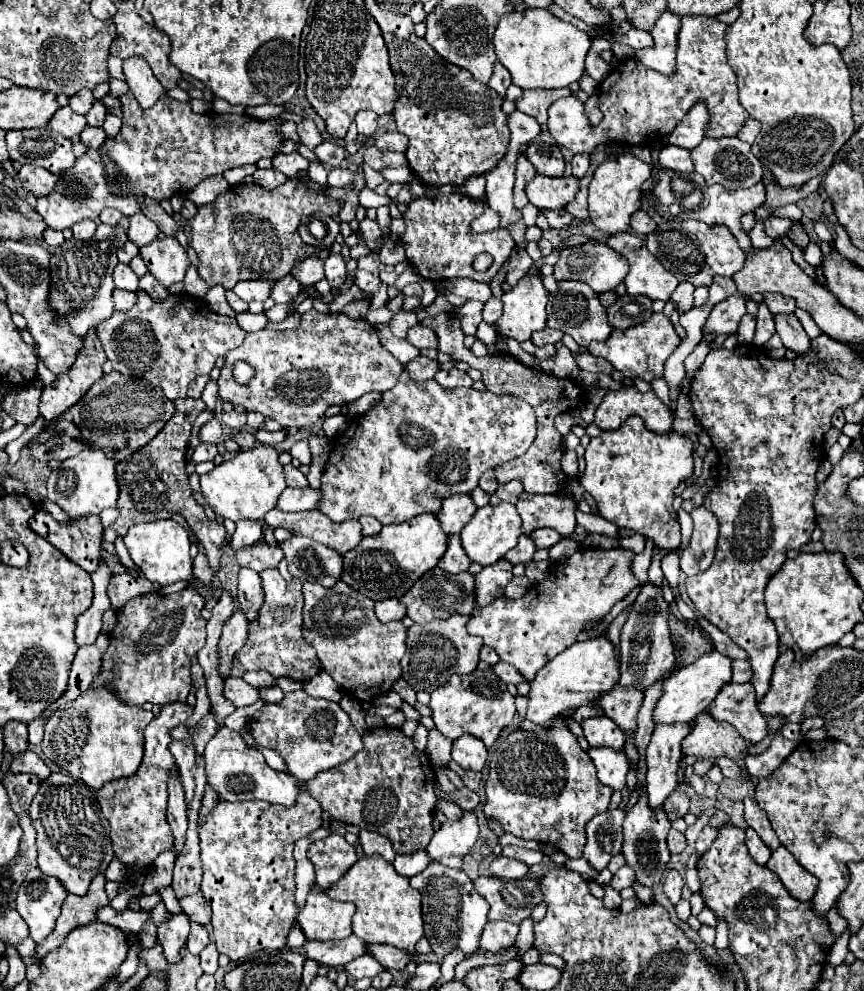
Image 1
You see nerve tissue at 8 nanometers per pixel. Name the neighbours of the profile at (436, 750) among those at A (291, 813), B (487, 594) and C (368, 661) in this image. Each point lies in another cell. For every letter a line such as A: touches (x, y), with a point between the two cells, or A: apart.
A: apart
B: apart
C: apart

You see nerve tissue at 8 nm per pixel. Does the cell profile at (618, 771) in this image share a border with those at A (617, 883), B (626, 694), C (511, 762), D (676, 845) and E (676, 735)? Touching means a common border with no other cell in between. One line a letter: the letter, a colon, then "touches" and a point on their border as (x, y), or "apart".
A: apart
B: touches (626, 756)
C: touches (596, 772)
D: apart
E: apart

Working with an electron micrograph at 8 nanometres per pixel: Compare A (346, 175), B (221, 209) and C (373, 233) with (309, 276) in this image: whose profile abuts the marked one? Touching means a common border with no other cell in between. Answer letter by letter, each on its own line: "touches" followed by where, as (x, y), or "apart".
A: apart
B: touches (300, 261)
C: apart

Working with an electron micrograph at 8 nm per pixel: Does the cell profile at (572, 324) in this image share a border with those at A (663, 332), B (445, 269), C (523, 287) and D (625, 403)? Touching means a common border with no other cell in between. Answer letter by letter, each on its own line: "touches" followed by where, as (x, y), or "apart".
A: touches (599, 340)
B: apart
C: touches (546, 311)
D: apart

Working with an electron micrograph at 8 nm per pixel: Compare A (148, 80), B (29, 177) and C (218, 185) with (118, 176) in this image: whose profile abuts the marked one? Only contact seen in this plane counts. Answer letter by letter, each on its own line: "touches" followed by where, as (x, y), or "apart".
A: touches (139, 104)
B: touches (51, 192)
C: touches (202, 181)

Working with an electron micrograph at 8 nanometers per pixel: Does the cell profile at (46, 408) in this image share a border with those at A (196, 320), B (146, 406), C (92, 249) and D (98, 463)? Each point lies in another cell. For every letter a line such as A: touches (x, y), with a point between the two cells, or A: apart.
A: touches (101, 344)
B: touches (75, 404)
C: touches (89, 329)
D: apart

